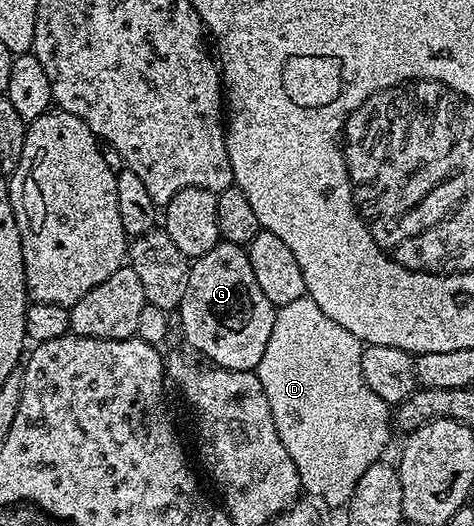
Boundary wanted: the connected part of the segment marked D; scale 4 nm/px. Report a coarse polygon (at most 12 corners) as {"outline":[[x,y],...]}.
{"outline":[[305,297],[255,369],[301,488],[343,508],[390,407]]}

